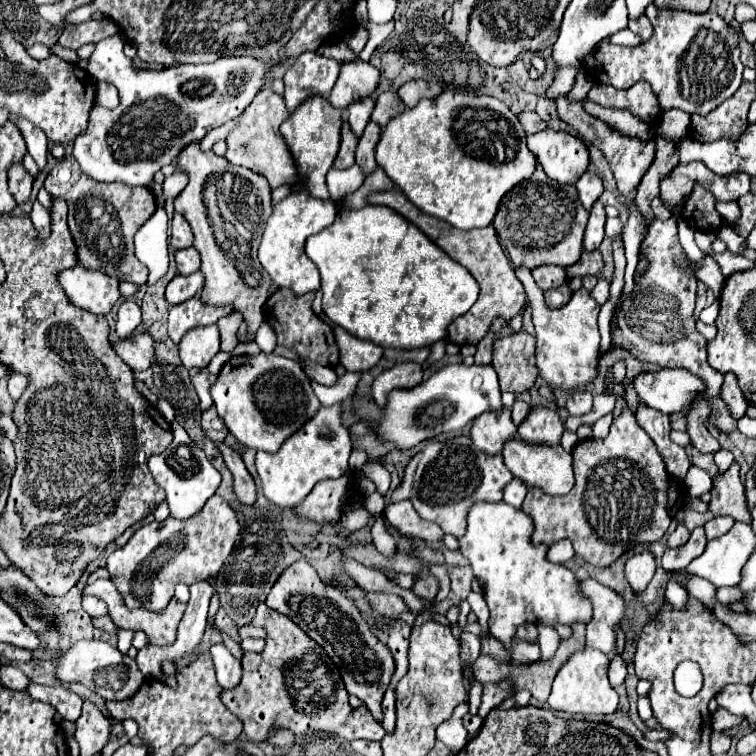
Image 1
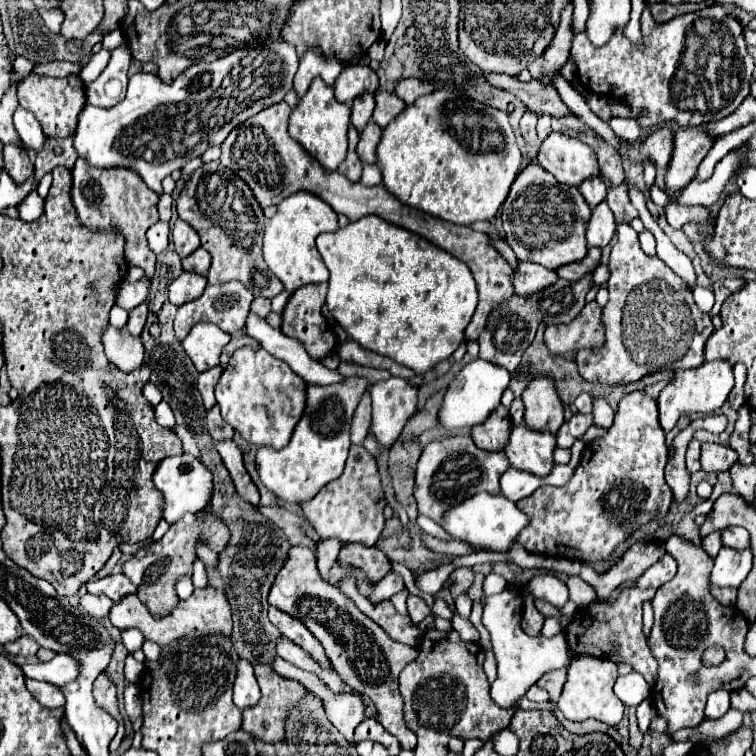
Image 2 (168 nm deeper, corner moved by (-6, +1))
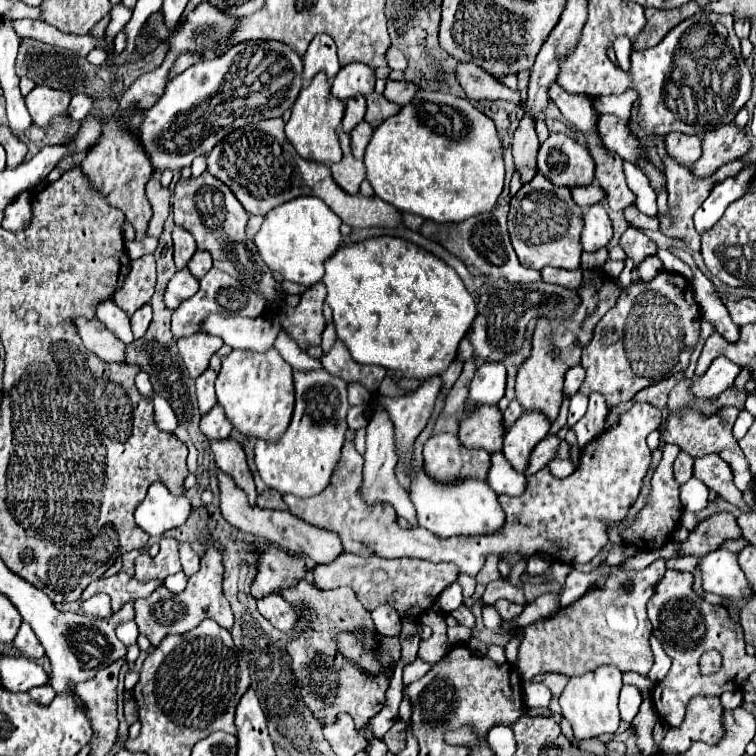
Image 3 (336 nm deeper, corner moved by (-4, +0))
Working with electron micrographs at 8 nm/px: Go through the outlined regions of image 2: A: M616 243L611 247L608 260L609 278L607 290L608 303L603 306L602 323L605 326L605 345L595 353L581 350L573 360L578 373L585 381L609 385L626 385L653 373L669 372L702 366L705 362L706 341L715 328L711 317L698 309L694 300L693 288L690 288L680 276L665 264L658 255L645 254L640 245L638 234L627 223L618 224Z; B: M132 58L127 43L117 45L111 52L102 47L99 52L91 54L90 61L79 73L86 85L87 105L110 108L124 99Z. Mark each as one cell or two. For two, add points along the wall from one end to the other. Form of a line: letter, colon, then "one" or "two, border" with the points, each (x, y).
A: one
B: two, border (110, 52), (105, 68), (86, 86)

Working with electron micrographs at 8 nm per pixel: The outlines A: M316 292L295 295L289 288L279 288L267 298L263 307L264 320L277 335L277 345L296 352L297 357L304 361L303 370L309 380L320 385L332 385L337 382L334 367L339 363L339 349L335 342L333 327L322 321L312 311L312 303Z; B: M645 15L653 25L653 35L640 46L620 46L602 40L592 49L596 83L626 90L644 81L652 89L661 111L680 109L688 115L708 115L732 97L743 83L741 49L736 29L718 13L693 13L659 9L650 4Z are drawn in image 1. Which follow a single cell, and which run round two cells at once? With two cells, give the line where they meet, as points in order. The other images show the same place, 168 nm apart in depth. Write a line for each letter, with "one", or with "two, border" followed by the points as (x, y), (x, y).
A: two, border (304, 361), (308, 359), (333, 368)
B: one

